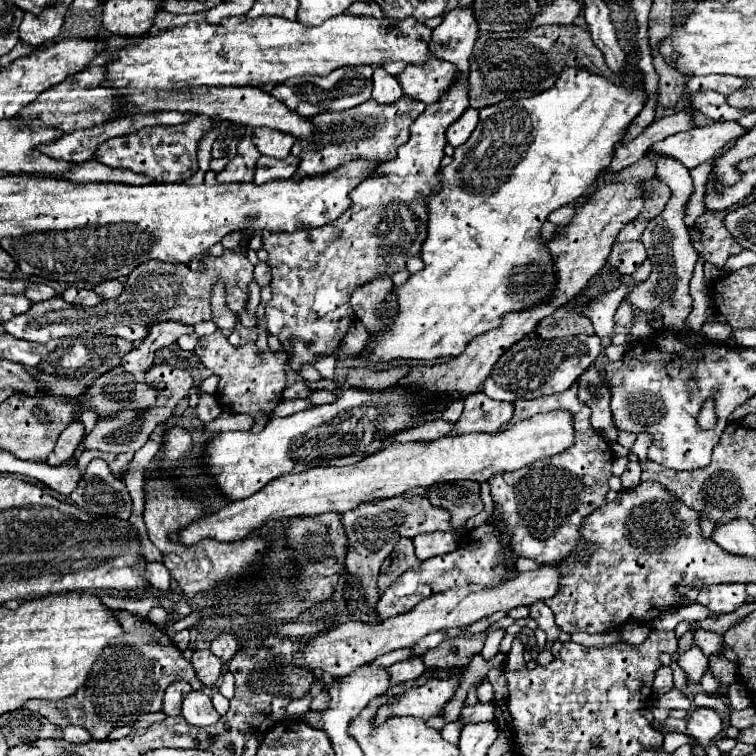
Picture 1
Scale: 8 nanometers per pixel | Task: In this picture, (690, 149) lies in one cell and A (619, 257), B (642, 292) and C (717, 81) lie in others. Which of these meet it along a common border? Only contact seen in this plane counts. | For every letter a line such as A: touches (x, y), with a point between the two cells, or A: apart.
A: apart
B: touches (674, 160)
C: apart

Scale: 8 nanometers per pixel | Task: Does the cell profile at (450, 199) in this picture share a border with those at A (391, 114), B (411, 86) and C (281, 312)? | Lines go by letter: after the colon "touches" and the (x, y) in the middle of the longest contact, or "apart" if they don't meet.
A: apart
B: apart
C: touches (428, 209)

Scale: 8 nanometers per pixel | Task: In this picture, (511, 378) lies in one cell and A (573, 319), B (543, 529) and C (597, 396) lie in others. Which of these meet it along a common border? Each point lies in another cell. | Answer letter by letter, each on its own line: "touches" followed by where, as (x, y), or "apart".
A: touches (561, 337)
B: touches (546, 395)
C: touches (584, 372)

